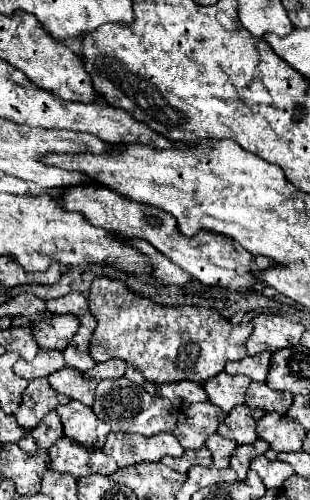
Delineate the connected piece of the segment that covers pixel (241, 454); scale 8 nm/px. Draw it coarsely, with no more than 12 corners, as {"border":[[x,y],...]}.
{"border":[[262,439],[238,445],[230,467],[240,481],[246,479],[250,461],[264,455],[268,445]]}

